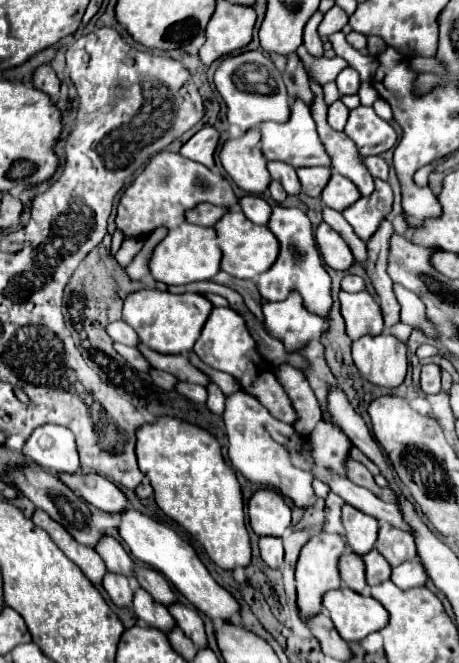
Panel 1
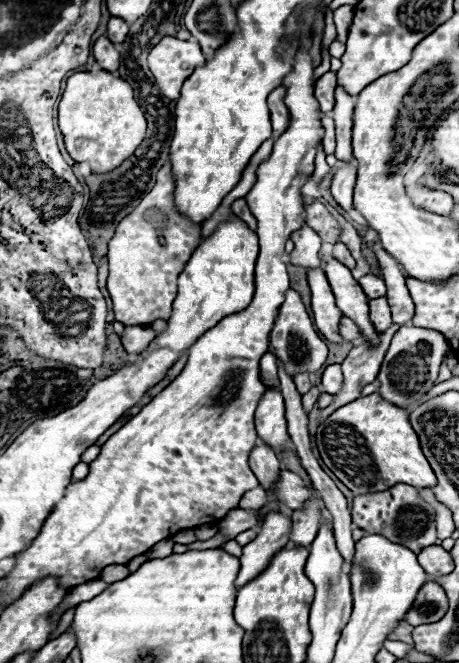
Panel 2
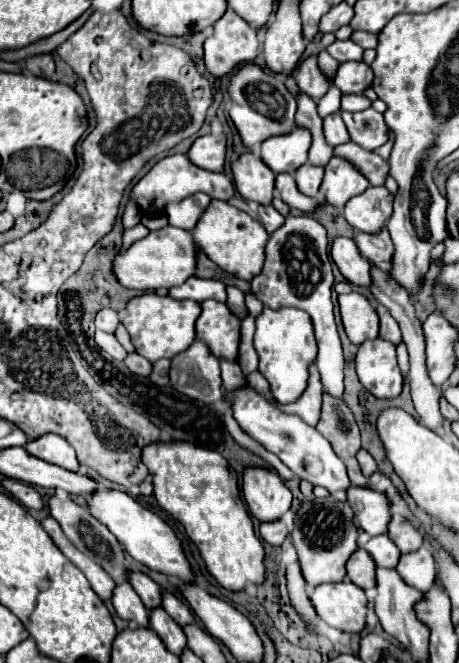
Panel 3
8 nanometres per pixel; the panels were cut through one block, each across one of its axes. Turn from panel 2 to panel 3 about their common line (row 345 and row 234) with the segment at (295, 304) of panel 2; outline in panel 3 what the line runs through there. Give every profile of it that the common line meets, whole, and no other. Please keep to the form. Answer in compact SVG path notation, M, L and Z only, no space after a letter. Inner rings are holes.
M306 214L286 216L286 222L280 226L280 230L270 234L270 240L266 244L266 264L250 284L252 284L252 294L264 306L276 310L282 306L294 306L310 314L318 340L316 366L322 376L322 386L328 394L340 398L344 392L344 384L342 384L344 358L342 358L342 344L334 320L334 306L330 300L334 278L332 278L328 238L324 226Z

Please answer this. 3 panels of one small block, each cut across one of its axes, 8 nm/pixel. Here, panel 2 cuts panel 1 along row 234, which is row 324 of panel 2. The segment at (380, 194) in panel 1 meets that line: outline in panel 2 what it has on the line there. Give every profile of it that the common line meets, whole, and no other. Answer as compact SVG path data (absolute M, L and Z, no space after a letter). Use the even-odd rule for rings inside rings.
M328 252L322 254L322 262L324 262L322 268L334 290L338 308L344 312L344 316L356 320L356 324L360 326L362 338L376 340L376 330L368 318L368 298L362 292L362 286L358 284L358 280L352 276L350 268L346 268Z

